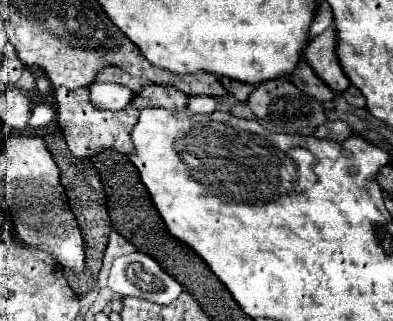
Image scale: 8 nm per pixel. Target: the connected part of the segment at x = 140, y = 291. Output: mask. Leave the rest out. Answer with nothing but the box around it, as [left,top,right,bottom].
[108,251,182,305]

